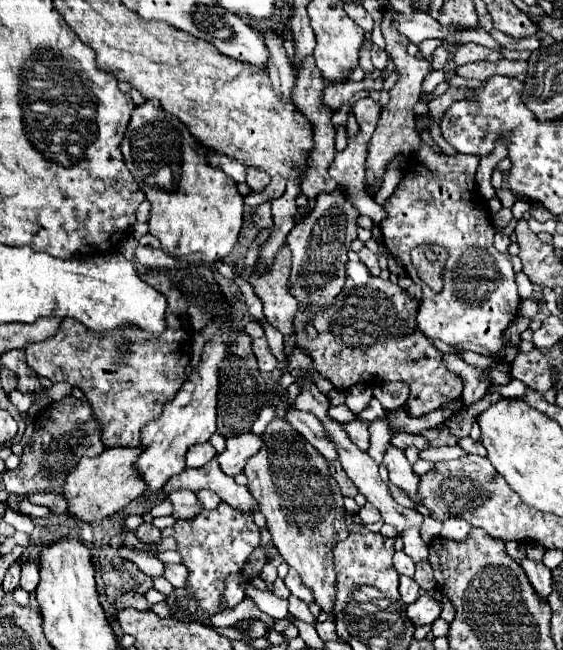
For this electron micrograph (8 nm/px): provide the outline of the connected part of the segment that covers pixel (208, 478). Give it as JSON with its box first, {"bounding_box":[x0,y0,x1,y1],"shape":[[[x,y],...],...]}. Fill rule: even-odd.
{"bounding_box":[163,453,257,512],"shape":[[[217,453],[215,458],[209,464],[205,464],[203,468],[185,468],[179,476],[175,476],[173,480],[169,480],[163,486],[163,492],[173,492],[179,488],[197,492],[197,490],[207,488],[207,490],[219,494],[233,508],[245,510],[245,512],[255,512],[257,510],[255,498],[249,494],[249,490],[245,486],[239,486],[231,476],[227,476],[219,468],[218,455]]]}

